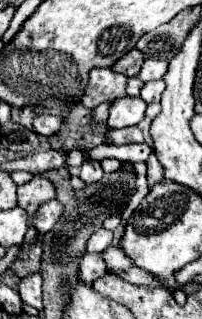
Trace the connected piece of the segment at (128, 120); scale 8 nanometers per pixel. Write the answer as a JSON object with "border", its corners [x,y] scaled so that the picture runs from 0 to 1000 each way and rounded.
{"border":[[[594,307],[545,332],[545,364],[535,364],[535,395],[545,401],[634,401],[673,395],[713,370],[723,320],[703,307]]]}

